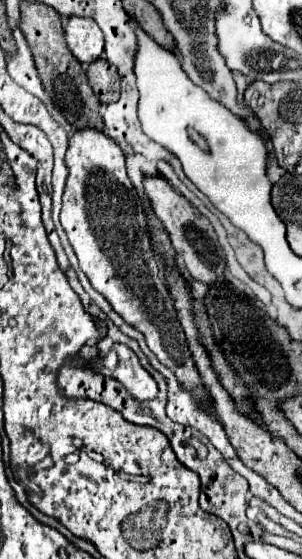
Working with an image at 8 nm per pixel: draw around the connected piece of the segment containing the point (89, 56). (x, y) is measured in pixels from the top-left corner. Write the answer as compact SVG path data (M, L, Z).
M70 17L64 27L64 37L72 55L86 69L96 61L104 51L104 37L94 19L88 17Z

